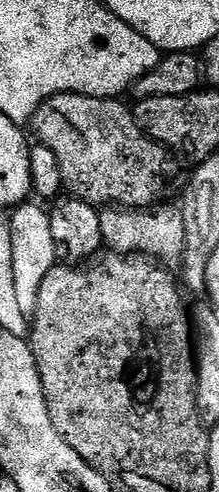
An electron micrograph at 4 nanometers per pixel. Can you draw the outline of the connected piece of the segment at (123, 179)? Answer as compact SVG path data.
M61 93L60 95L52 95L38 108L32 122L34 133L38 136L38 138L36 138L37 144L48 147L48 151L52 151L52 155L56 155L56 160L60 163L63 186L65 186L73 196L79 197L81 201L87 201L88 204L95 207L121 207L124 209L148 209L157 207L169 198L166 196L169 195L170 188L173 187L174 180L178 177L177 163L179 164L179 162L171 156L166 146L159 145L158 142L153 141L152 138L147 137L146 134L143 133L140 126L138 126L138 120L134 118L133 112L125 109L125 107L121 105L122 103L123 102L118 99L111 99L109 97L89 97L83 93Z

